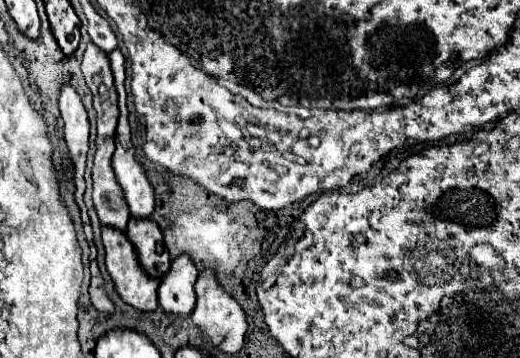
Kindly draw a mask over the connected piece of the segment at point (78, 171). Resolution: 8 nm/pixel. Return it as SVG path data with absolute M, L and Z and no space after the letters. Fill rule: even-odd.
M71 84L61 86L59 110L65 120L65 140L67 140L67 146L71 152L71 160L75 164L75 186L77 186L75 198L83 198L85 156L89 150L89 120L87 120L87 110Z

